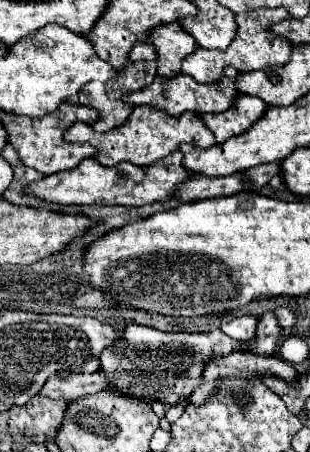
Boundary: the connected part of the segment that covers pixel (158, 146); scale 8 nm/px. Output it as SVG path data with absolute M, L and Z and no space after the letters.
M140 105L140 107L134 107L132 115L120 129L116 127L104 133L104 141L96 145L94 161L108 167L120 161L130 161L134 165L152 165L154 161L176 151L180 143L192 143L196 147L210 147L216 141L196 113L182 113L180 117L170 117L160 109Z

